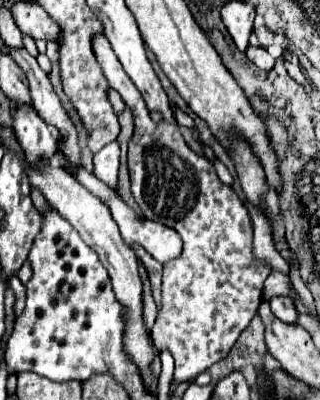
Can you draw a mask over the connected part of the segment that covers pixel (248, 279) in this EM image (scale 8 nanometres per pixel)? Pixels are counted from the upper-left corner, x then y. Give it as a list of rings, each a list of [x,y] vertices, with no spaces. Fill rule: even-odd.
[[[103,33],[95,35],[93,53],[109,85],[115,91],[119,91],[123,101],[135,113],[135,131],[129,141],[129,153],[127,153],[133,197],[141,213],[145,215],[145,219],[159,221],[167,227],[173,227],[183,239],[183,253],[175,261],[169,261],[163,265],[163,307],[159,309],[151,335],[153,335],[157,349],[167,347],[173,353],[173,359],[175,359],[173,379],[179,383],[193,381],[201,371],[221,361],[229,353],[233,343],[237,341],[239,333],[249,325],[249,321],[257,313],[257,307],[261,305],[263,281],[267,279],[271,269],[265,263],[259,263],[253,259],[253,253],[251,253],[253,227],[251,227],[249,211],[243,205],[243,201],[237,197],[237,193],[229,185],[219,181],[211,161],[189,149],[177,125],[171,125],[165,121],[161,123],[151,121],[149,111],[143,103],[143,97],[139,95],[139,89],[131,83],[131,79],[127,79],[127,73],[123,71],[115,51],[111,49]]]

